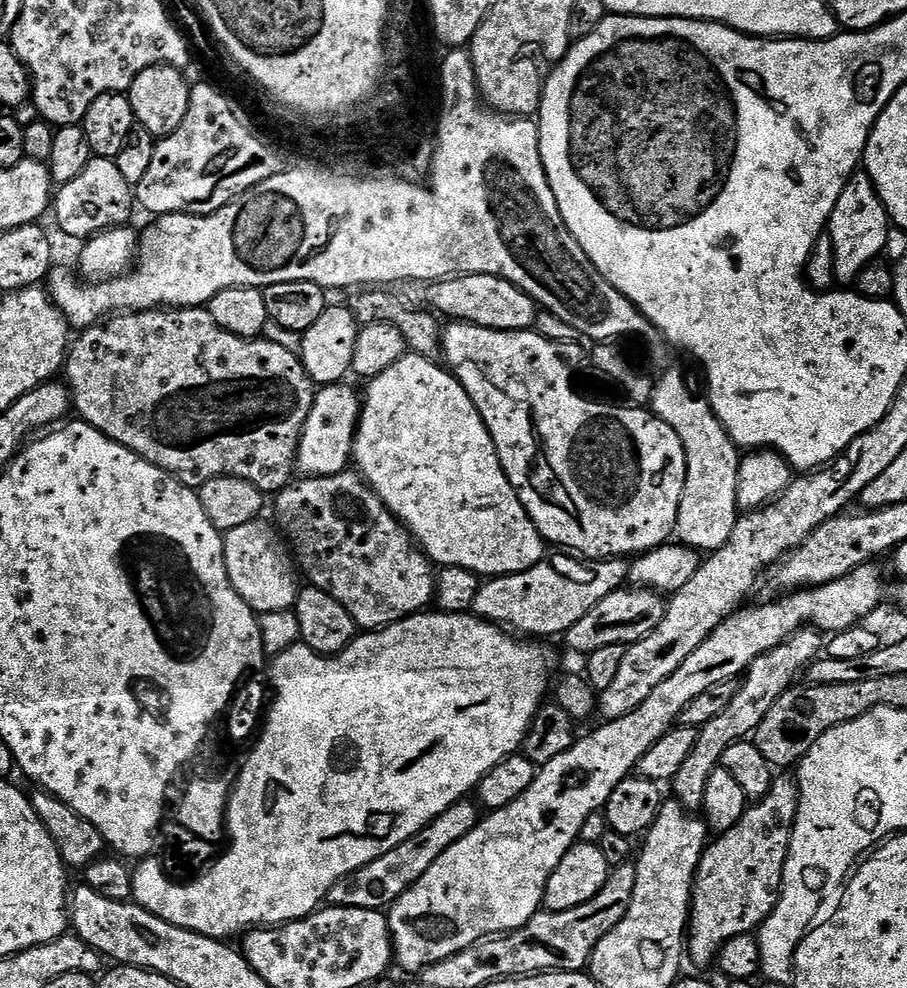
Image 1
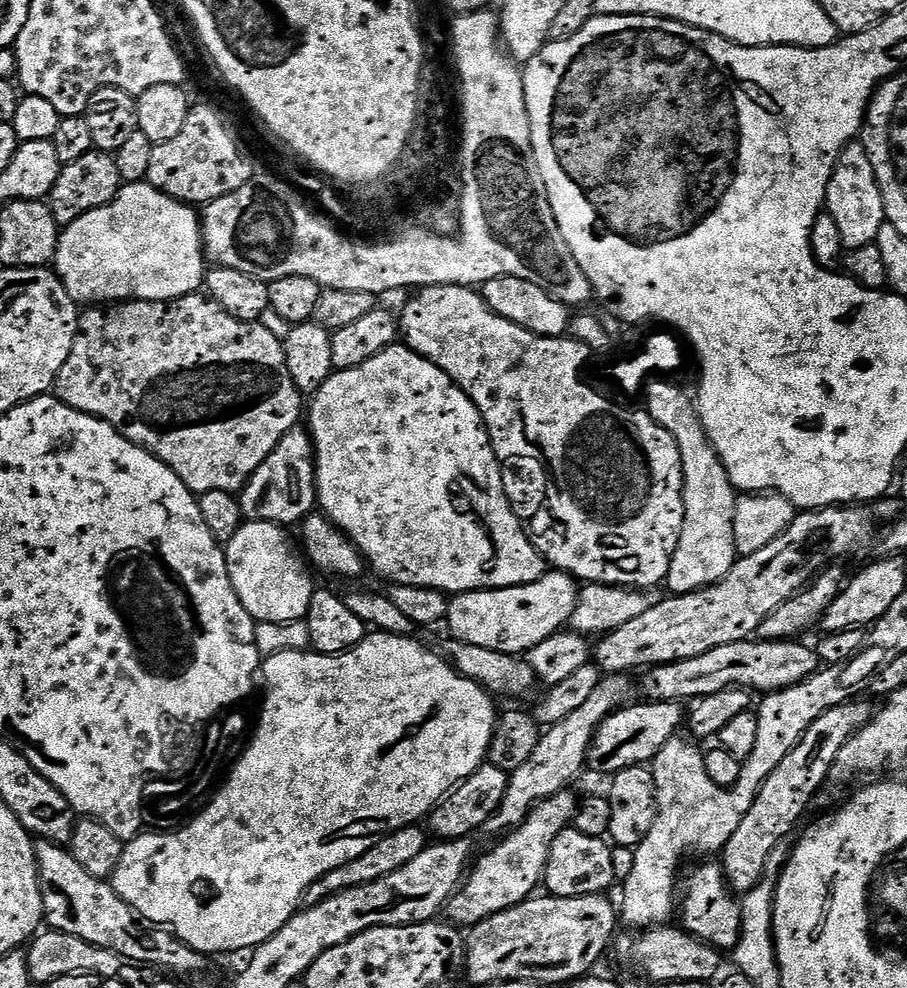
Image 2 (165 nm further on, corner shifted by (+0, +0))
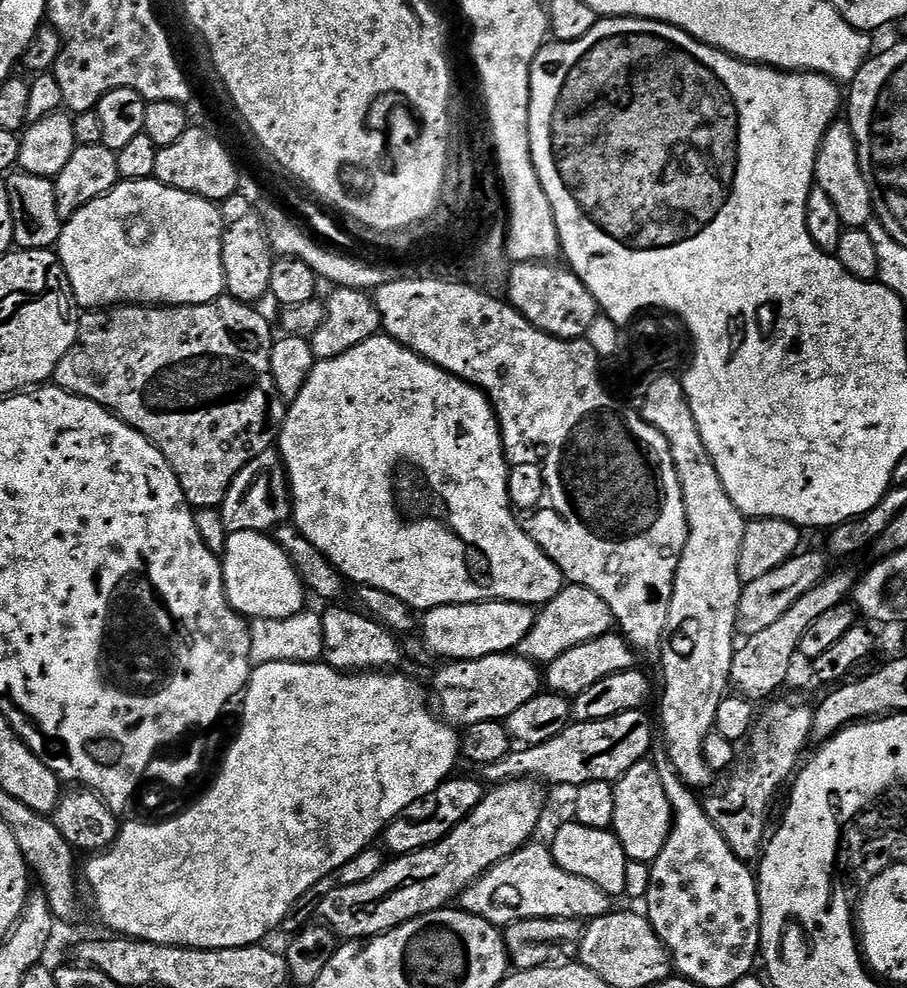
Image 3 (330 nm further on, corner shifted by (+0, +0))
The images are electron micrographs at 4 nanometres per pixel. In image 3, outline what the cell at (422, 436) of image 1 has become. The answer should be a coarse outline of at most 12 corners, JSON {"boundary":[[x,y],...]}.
{"boundary":[[387,334],[317,360],[291,523],[417,610],[543,606],[487,396]]}

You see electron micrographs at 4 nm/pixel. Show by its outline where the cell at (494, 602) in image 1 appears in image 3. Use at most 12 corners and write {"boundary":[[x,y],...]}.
{"boundary":[[484,600],[422,616],[445,661],[519,649],[537,609]]}

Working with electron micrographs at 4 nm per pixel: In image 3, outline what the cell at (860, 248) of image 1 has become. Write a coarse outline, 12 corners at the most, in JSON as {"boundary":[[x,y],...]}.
{"boundary":[[847,119],[818,150],[814,184],[845,228],[866,228],[872,191]]}

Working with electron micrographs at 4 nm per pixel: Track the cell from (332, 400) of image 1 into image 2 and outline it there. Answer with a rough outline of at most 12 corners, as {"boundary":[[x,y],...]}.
{"boundary":[[290,429],[239,493],[245,521],[317,507],[312,433]]}

